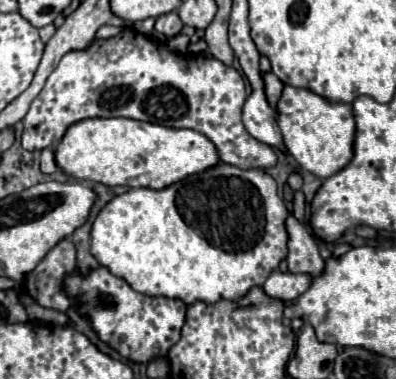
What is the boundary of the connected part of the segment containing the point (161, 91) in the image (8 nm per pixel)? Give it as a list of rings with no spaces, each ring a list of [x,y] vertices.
[[[125,29],[121,35],[111,39],[95,39],[83,51],[69,51],[63,55],[59,65],[49,75],[43,91],[31,103],[27,115],[23,117],[21,145],[27,151],[41,151],[49,145],[57,145],[69,125],[87,117],[129,117],[137,121],[157,123],[175,129],[195,129],[213,141],[219,153],[219,161],[237,165],[243,169],[269,169],[275,165],[275,151],[253,139],[241,121],[241,109],[245,103],[245,81],[233,69],[217,59],[193,53],[175,53],[165,45],[151,41],[147,35],[133,29]]]

